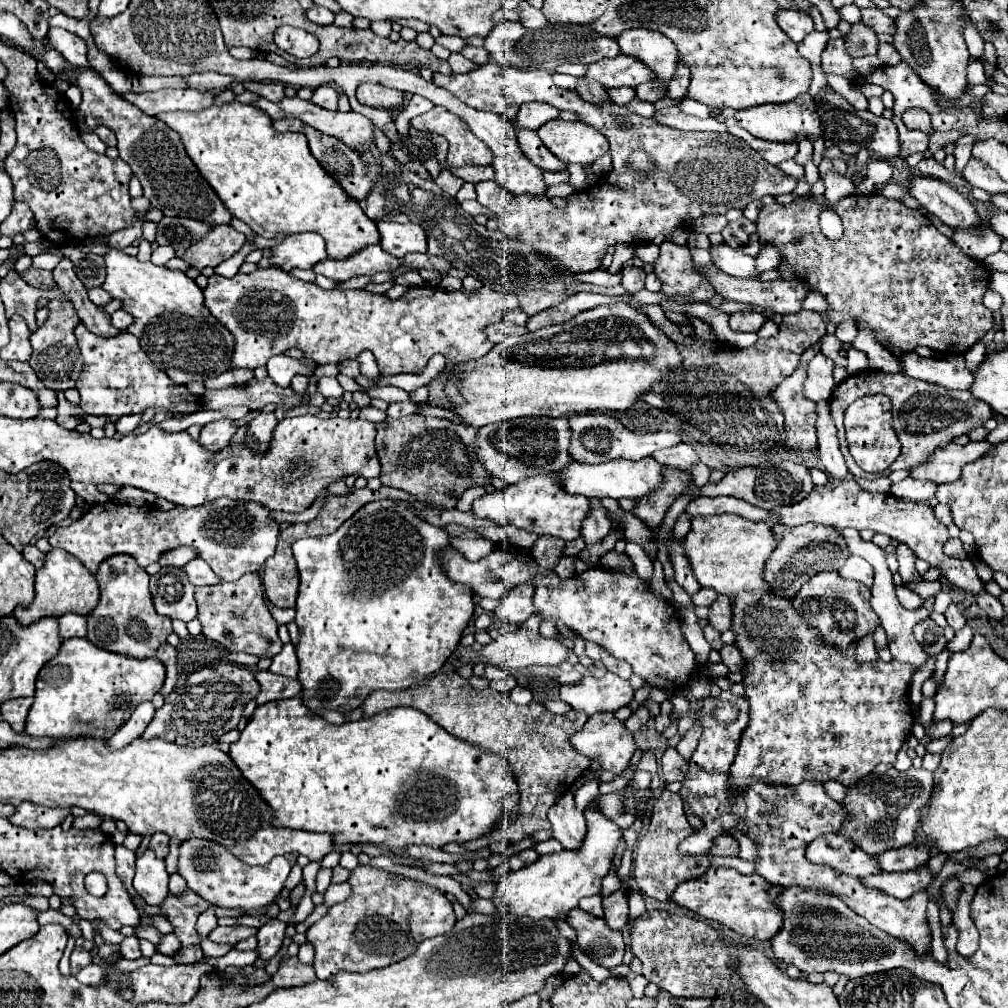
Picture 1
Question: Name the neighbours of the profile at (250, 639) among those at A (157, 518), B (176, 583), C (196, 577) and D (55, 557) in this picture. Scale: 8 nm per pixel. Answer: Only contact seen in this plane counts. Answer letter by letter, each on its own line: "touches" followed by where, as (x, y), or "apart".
A: touches (241, 576)
B: touches (195, 602)
C: touches (207, 585)
D: apart

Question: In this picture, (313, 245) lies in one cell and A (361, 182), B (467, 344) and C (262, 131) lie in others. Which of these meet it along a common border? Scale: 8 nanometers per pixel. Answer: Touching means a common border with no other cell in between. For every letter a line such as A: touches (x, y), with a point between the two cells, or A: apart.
A: apart
B: touches (280, 269)
C: touches (317, 234)

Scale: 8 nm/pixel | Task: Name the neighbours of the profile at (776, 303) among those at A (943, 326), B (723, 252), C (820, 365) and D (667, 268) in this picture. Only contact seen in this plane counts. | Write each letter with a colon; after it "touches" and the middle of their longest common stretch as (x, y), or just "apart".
A: touches (802, 282)
B: touches (734, 276)
C: apart
D: touches (708, 279)

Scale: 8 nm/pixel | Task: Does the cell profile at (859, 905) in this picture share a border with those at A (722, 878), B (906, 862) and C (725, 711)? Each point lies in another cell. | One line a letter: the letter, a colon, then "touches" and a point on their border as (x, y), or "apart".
A: touches (767, 880)
B: apart
C: touches (729, 722)

